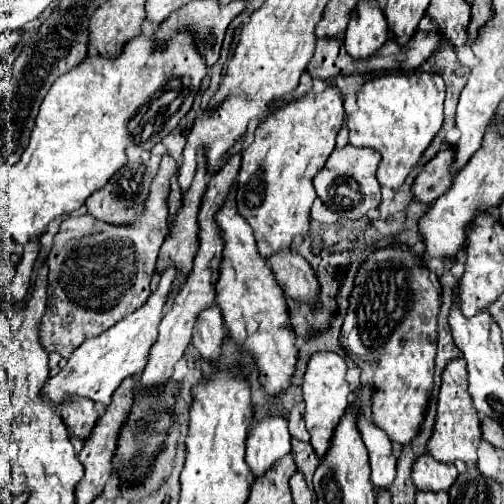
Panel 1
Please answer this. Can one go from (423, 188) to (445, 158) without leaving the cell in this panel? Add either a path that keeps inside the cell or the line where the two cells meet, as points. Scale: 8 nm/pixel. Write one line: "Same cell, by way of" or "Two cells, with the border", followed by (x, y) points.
Same cell, by way of (432, 179)

